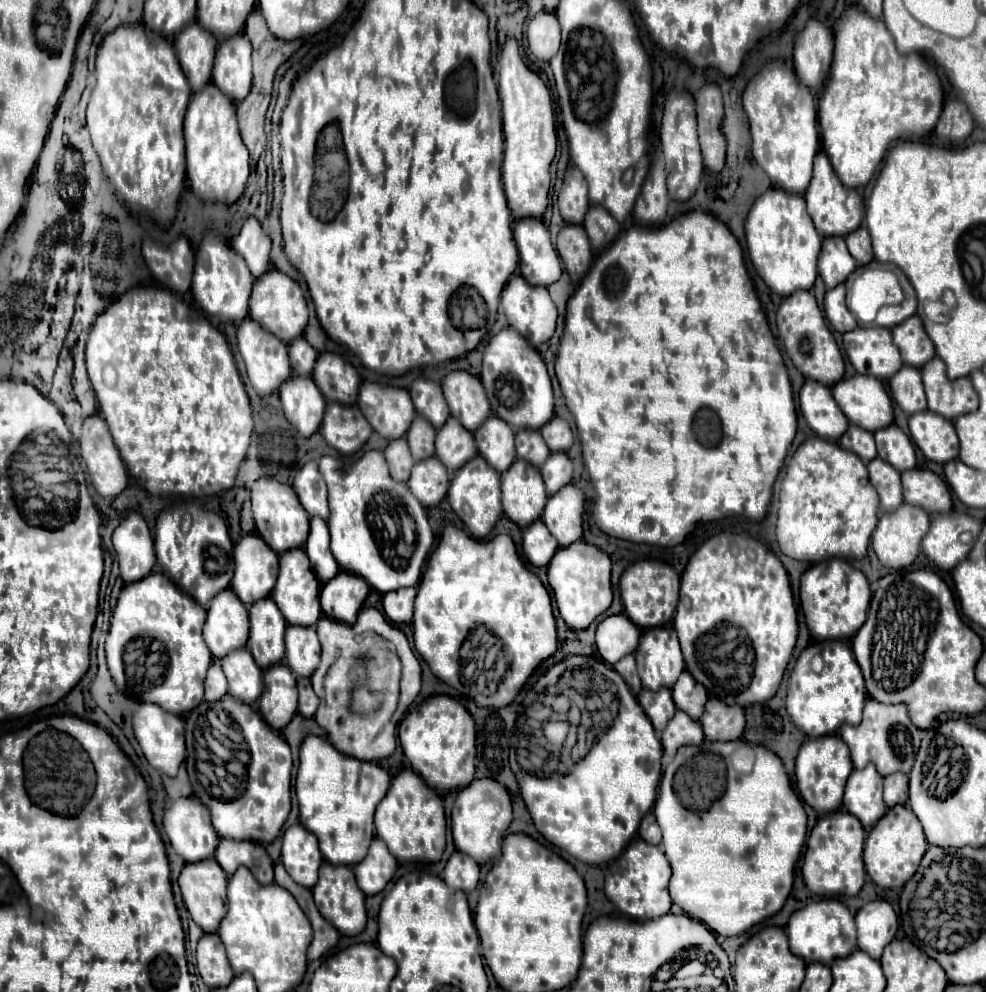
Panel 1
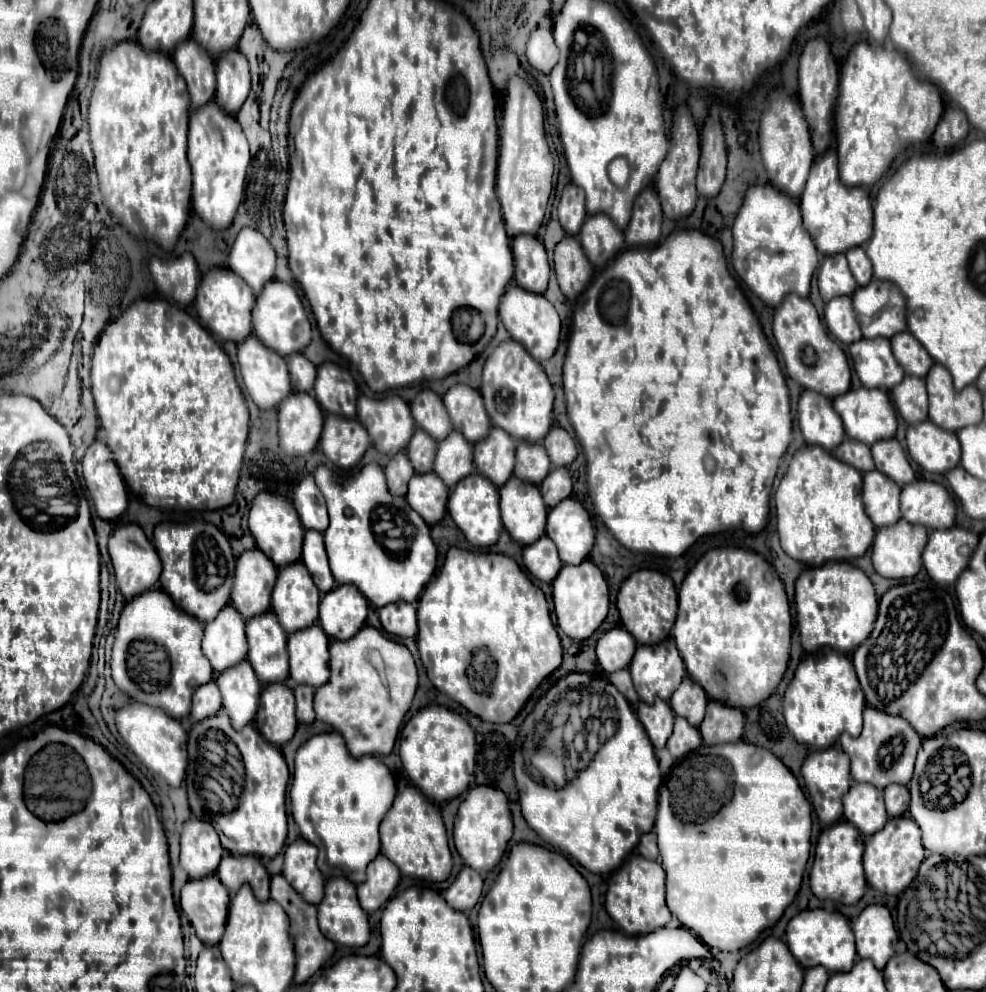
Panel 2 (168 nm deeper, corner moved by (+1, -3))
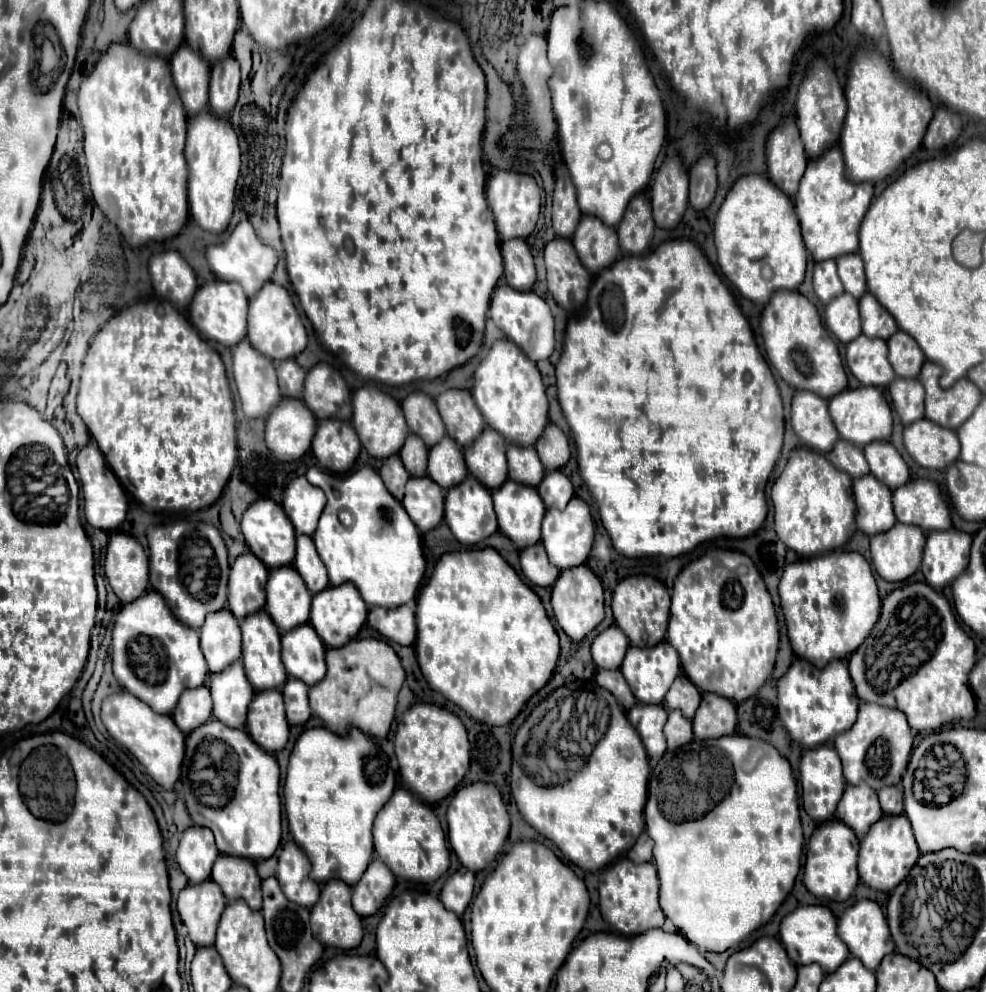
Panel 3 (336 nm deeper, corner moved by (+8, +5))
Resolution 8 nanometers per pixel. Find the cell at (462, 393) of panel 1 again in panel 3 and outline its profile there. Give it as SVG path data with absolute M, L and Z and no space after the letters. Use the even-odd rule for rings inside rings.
M449 389L437 399L437 409L447 425L447 435L459 445L471 445L483 431L483 417L469 391Z

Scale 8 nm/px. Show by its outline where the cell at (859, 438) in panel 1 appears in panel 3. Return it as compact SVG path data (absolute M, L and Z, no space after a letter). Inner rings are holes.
M837 441L833 449L825 455L837 469L849 473L851 477L861 477L869 473L869 463L865 461L863 449L859 445L849 445L849 441Z

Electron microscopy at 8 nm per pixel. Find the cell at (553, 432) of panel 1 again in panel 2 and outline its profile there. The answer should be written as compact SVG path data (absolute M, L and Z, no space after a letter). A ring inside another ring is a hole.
M554 425L550 429L550 433L548 433L548 437L544 437L542 445L548 451L552 467L568 467L578 455L574 439L568 435L568 431L564 431L558 425Z

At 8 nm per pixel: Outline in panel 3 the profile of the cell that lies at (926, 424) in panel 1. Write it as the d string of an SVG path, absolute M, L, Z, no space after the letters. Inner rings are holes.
M929 419L907 425L903 431L903 445L921 467L929 469L945 469L959 457L957 433Z

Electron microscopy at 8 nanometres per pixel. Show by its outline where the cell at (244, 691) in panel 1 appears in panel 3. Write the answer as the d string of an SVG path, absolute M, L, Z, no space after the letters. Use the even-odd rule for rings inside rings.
M241 659L229 665L229 669L209 675L209 683L213 697L213 717L229 727L243 729L253 687L245 677Z

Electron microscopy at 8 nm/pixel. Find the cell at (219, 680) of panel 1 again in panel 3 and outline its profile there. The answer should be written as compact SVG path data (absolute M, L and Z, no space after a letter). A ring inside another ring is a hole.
M205 685L197 689L185 689L173 711L173 719L177 721L177 727L187 735L211 717L211 707L211 695Z

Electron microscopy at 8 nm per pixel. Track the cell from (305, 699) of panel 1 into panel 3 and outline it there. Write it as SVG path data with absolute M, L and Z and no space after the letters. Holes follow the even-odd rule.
M289 677L289 681L281 689L285 697L285 707L287 707L287 721L291 725L301 725L311 717L311 709L307 703L307 691L309 687L303 681L297 681L295 677Z

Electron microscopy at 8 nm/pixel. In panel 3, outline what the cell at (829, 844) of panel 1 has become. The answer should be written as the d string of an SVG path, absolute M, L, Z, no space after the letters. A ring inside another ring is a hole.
M827 821L819 825L811 835L809 847L807 847L807 861L805 861L805 873L803 873L805 887L817 897L847 901L859 883L857 851L859 851L859 839L855 837L853 829L849 829L845 823Z

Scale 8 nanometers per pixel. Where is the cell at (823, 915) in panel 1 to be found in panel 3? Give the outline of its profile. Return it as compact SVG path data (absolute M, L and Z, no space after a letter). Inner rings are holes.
M823 905L797 907L781 921L779 935L781 935L781 943L785 945L795 965L819 963L825 973L833 973L849 957L849 949L845 949L845 943L837 937L837 919L831 913L831 909Z

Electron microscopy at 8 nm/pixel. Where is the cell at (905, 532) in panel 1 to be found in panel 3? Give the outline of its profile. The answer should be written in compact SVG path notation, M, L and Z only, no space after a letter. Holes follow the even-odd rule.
M893 525L889 533L871 537L871 559L885 581L903 581L921 565L925 533L917 525Z

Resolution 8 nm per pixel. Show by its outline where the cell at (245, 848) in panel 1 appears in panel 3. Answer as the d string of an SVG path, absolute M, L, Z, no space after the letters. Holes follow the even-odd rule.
M219 855L211 879L221 885L221 891L229 901L245 899L251 909L261 909L261 879L253 861L245 857Z

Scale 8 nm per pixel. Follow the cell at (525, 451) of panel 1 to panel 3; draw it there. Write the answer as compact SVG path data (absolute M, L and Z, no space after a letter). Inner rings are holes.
M509 445L507 461L509 461L509 479L523 483L523 485L535 487L545 473L545 469L537 457L537 451L533 447Z

